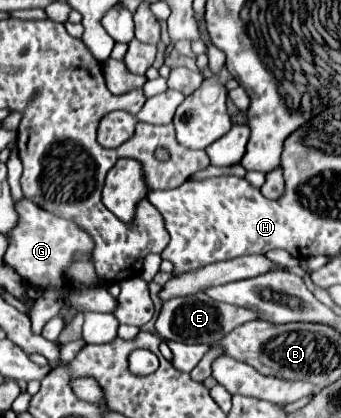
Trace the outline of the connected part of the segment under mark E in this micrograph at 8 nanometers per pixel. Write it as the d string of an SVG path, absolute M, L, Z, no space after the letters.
M194 293L194 295L174 297L170 301L164 301L164 305L158 313L158 319L156 319L156 331L164 341L180 341L180 343L188 343L188 345L196 345L196 343L212 345L212 343L220 341L224 335L228 335L232 329L236 329L248 321L256 321L256 319L258 319L256 311L214 301L206 293Z

